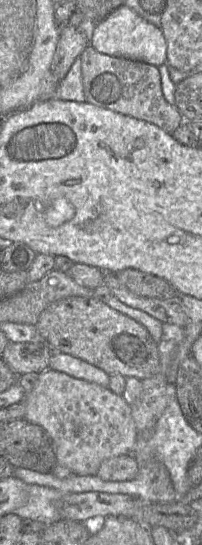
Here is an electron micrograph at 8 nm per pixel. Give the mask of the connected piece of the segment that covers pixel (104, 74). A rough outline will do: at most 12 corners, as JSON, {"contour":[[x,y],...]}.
{"contour":[[90,45],[80,57],[88,103],[170,134],[184,121],[155,65]]}

